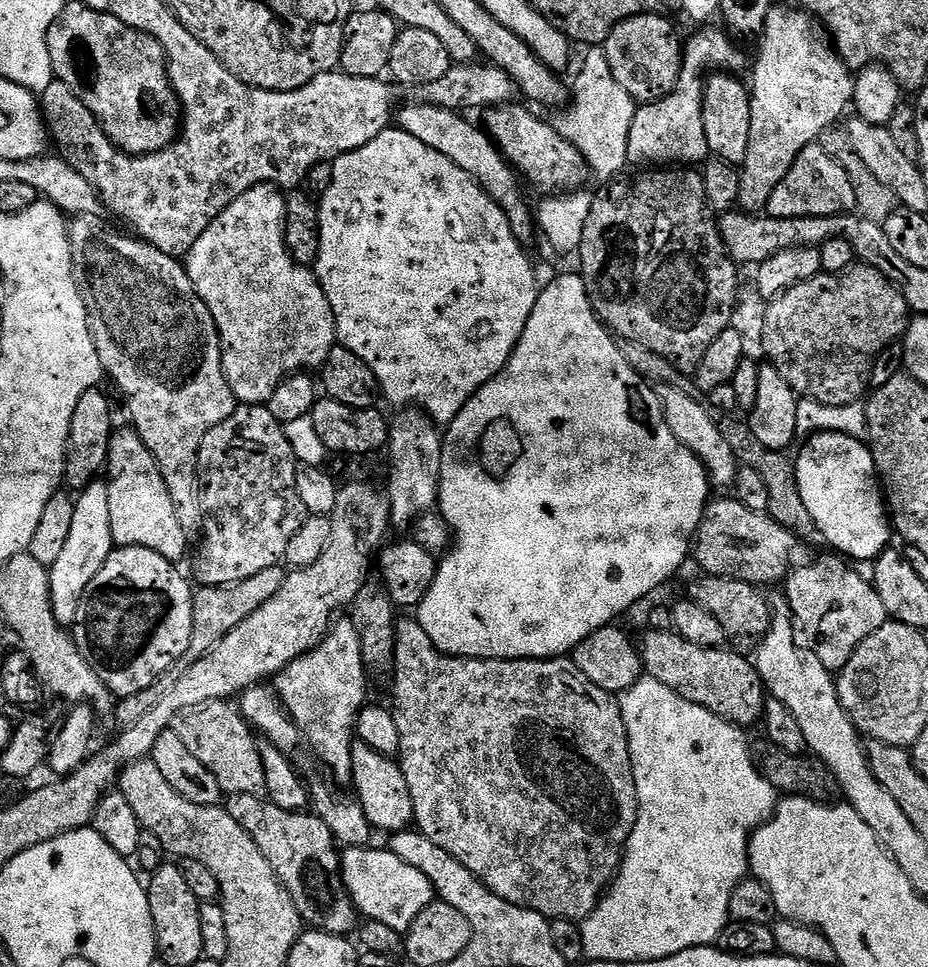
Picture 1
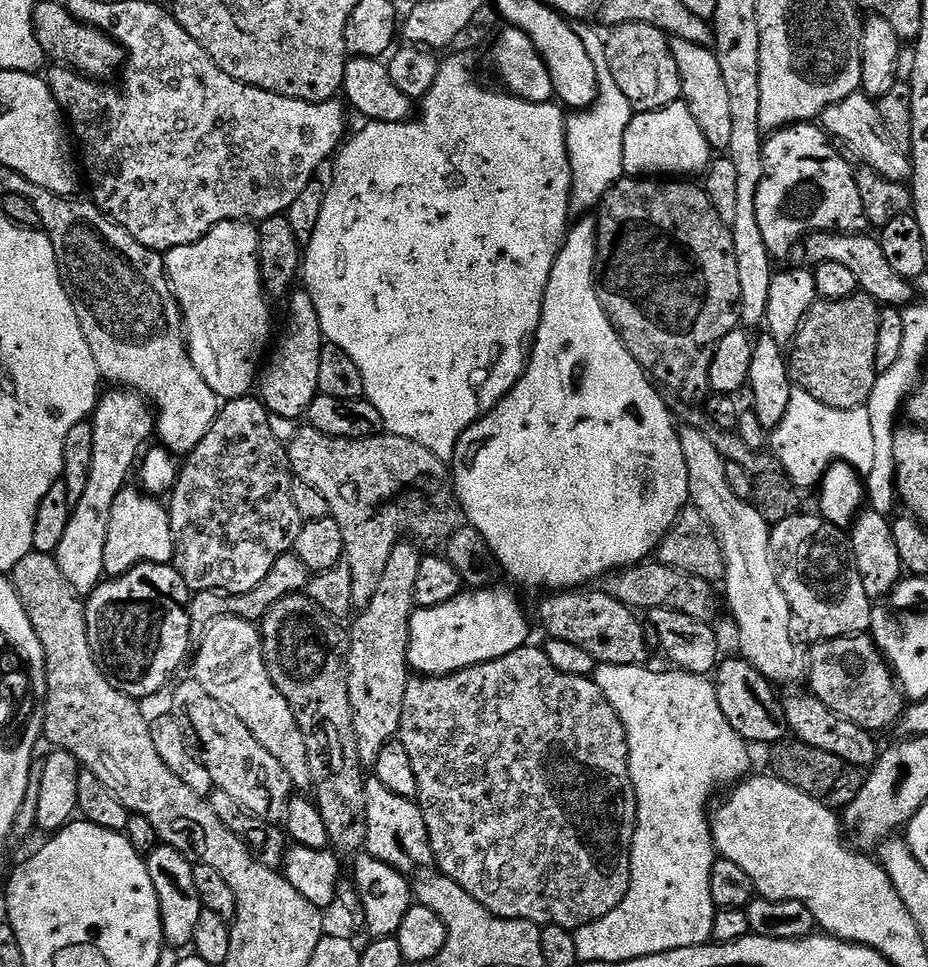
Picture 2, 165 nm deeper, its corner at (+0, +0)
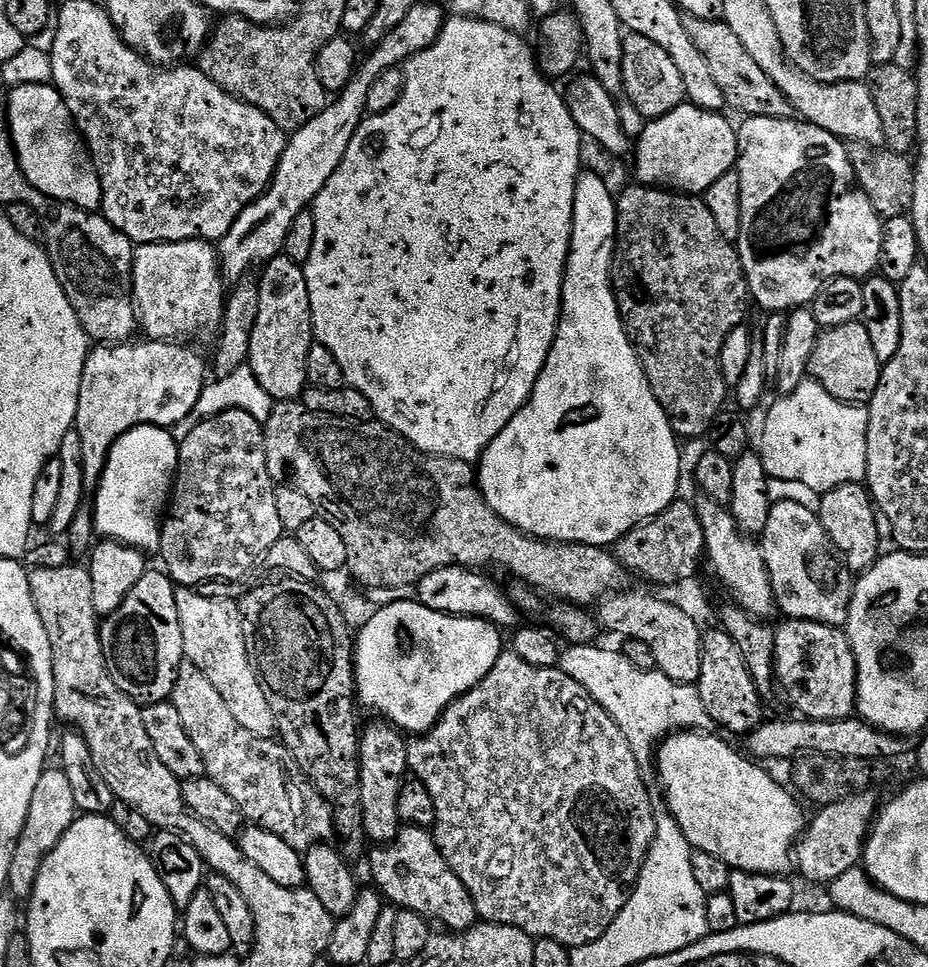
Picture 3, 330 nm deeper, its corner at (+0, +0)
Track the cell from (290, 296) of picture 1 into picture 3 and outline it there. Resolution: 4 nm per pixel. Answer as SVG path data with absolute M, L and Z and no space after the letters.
M183 240L182 242L170 242L169 244L141 244L139 247L133 251L132 254L132 303L136 305L136 315L138 317L138 324L139 327L142 329L143 335L150 340L167 340L169 342L176 342L179 341L181 338L188 338L184 336L192 336L195 332L204 332L207 328L212 328L212 330L219 329L220 327L220 320L224 317L224 301L226 299L226 280L225 277L222 275L222 269L220 266L220 258L217 252L217 249L213 247L211 243L207 240Z

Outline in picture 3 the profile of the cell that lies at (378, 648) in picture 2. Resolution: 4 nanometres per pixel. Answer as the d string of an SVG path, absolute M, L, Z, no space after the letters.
M379 723L360 732L360 805L364 815L364 834L376 846L389 844L400 833L398 790L410 775L405 733L395 724Z

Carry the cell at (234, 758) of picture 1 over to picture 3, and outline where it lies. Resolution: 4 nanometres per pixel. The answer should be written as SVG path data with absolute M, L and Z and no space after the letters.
M187 662L181 664L178 678L174 682L170 703L174 706L174 710L178 710L178 715L182 718L182 726L186 726L186 734L190 734L190 742L194 742L198 754L202 754L206 775L214 782L218 782L218 786L222 786L222 790L226 790L230 798L234 798L236 807L240 809L241 817L245 821L251 822L257 828L266 829L270 834L278 834L282 842L294 846L301 854L316 844L333 839L336 823L332 817L332 807L324 801L322 794L318 794L316 787L308 781L308 777L298 766L289 748L284 747L283 743L275 739L250 734L246 726L241 726L235 720L234 714L230 714L222 694L214 690L210 678L206 678L206 674L198 670L198 666Z

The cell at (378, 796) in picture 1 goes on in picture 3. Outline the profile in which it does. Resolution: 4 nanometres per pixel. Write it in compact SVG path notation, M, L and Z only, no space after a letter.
M401 827L400 833L390 841L371 849L372 880L381 897L397 909L405 908L430 922L441 924L448 932L464 932L477 923L474 898L462 886L462 878L450 870L446 858L436 845L435 835L427 828Z

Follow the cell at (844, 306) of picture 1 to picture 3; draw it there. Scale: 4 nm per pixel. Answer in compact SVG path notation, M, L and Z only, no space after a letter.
M855 320L846 326L834 326L821 331L818 342L814 346L814 352L810 354L808 376L820 383L827 394L841 400L843 403L867 406L874 398L874 390L878 390L881 367L874 346L870 343L870 333L866 331L863 322Z

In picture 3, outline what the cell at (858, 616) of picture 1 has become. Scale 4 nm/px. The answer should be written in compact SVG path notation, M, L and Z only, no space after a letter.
M792 501L773 503L770 518L766 518L766 530L762 533L762 551L766 570L770 574L776 607L781 613L785 612L783 615L787 619L829 624L832 628L844 628L847 625L854 576L844 567L843 560L834 551L819 515L815 511Z

